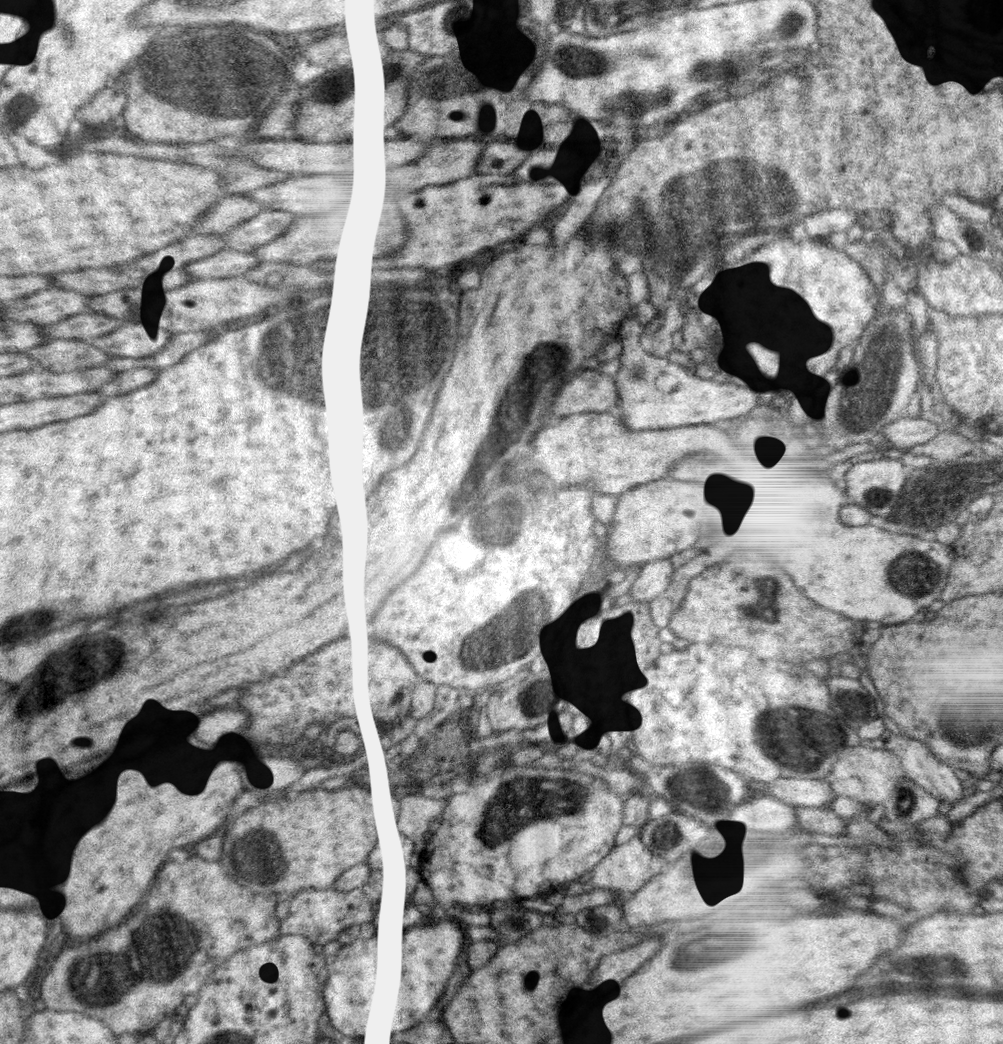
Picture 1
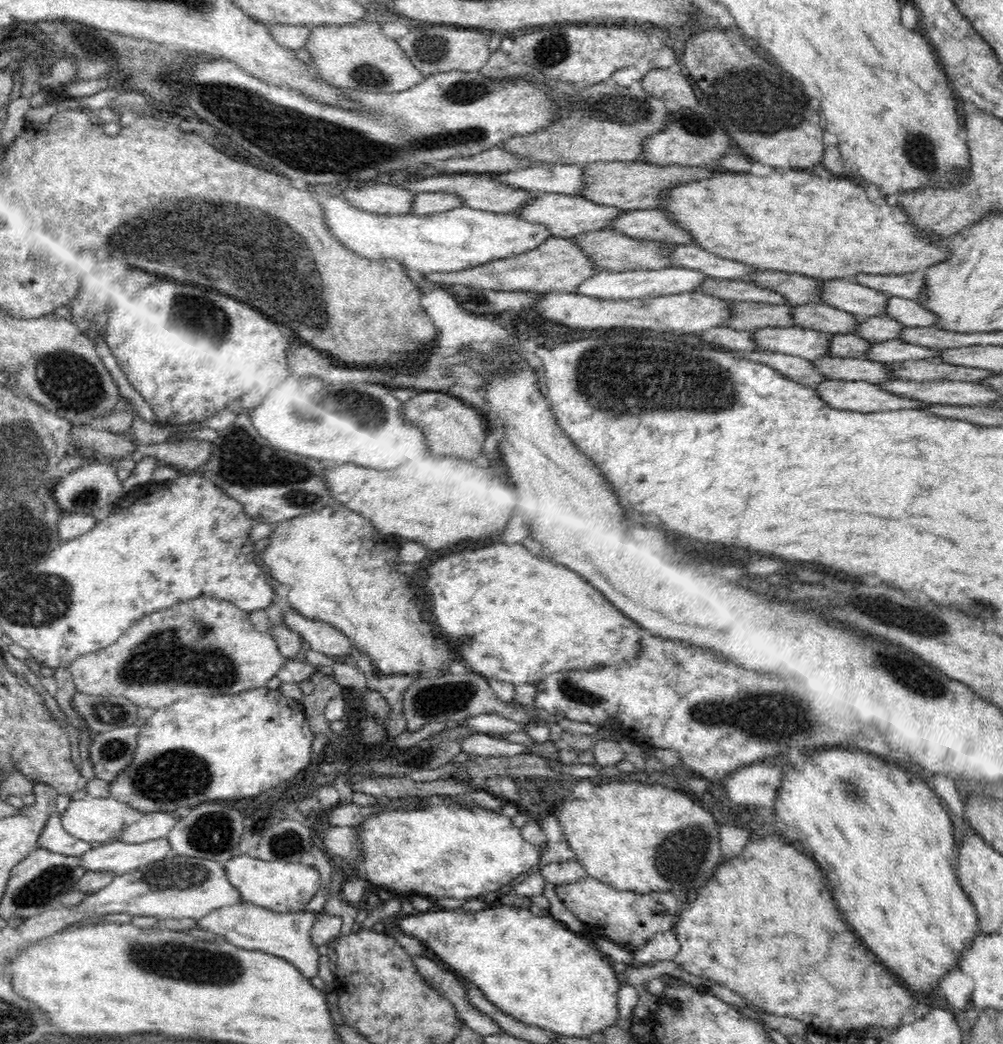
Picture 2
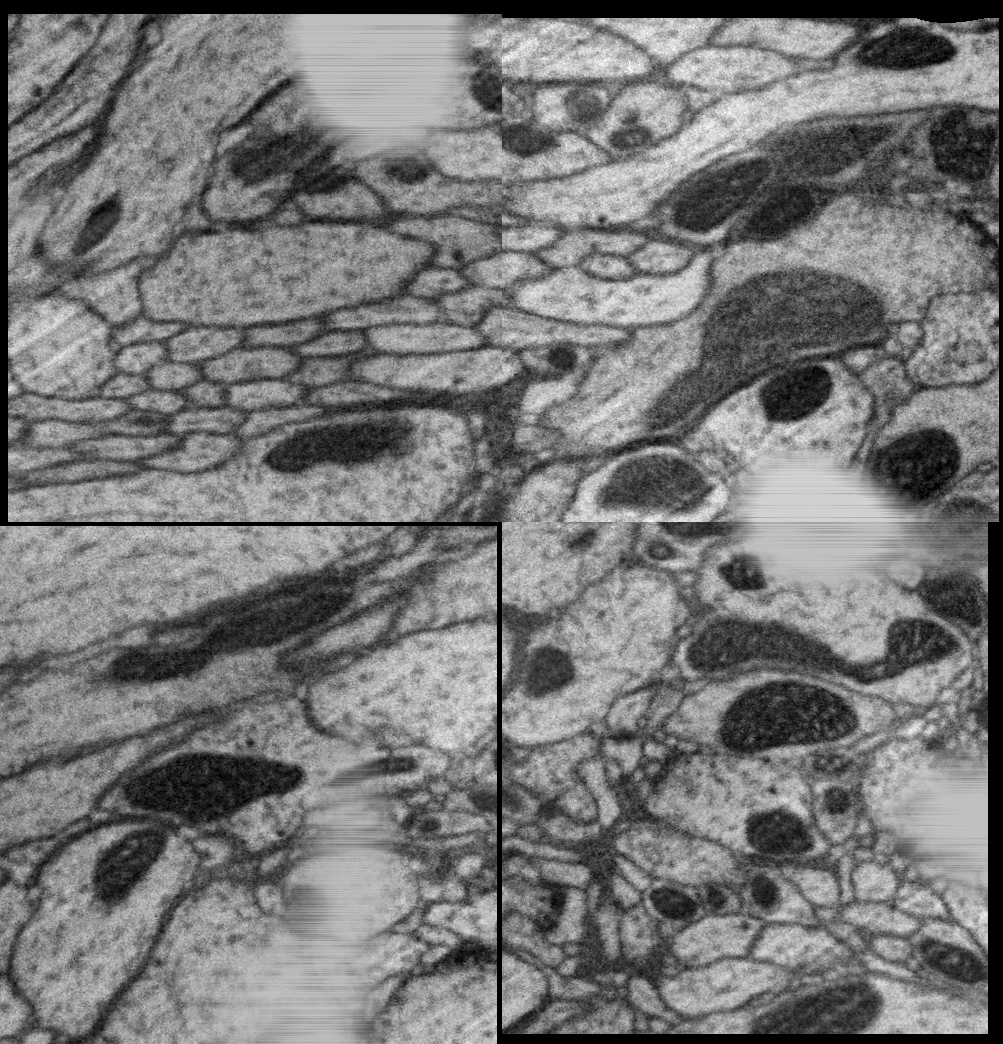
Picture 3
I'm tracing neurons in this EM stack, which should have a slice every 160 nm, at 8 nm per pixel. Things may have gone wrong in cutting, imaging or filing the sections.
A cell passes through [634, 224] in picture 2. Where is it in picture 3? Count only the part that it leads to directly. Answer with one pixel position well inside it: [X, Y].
[432, 283]

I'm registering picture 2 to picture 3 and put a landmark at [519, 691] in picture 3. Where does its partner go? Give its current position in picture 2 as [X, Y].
[449, 636]

